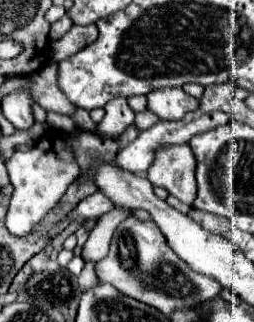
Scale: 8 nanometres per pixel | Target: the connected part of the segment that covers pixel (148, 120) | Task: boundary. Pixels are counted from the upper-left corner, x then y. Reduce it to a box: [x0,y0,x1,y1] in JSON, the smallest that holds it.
[132,109,158,131]

